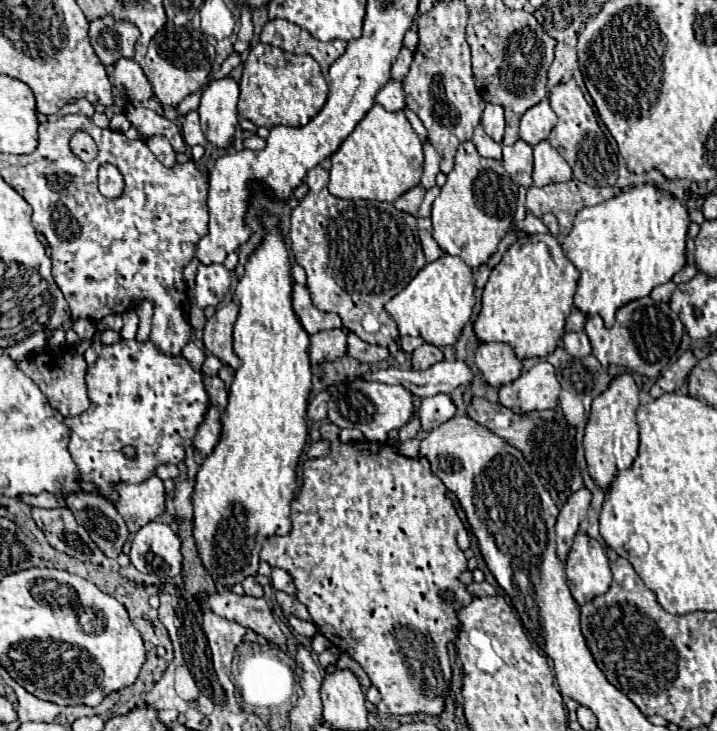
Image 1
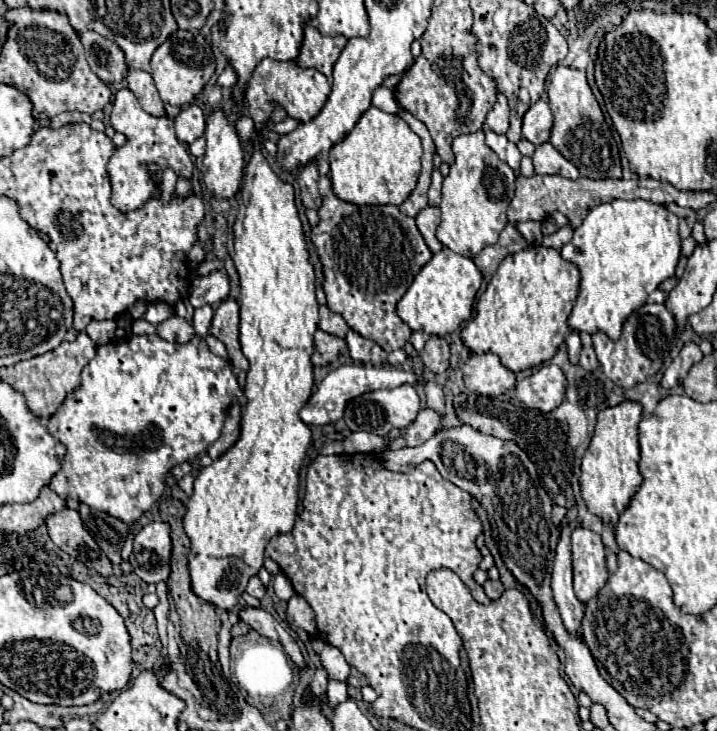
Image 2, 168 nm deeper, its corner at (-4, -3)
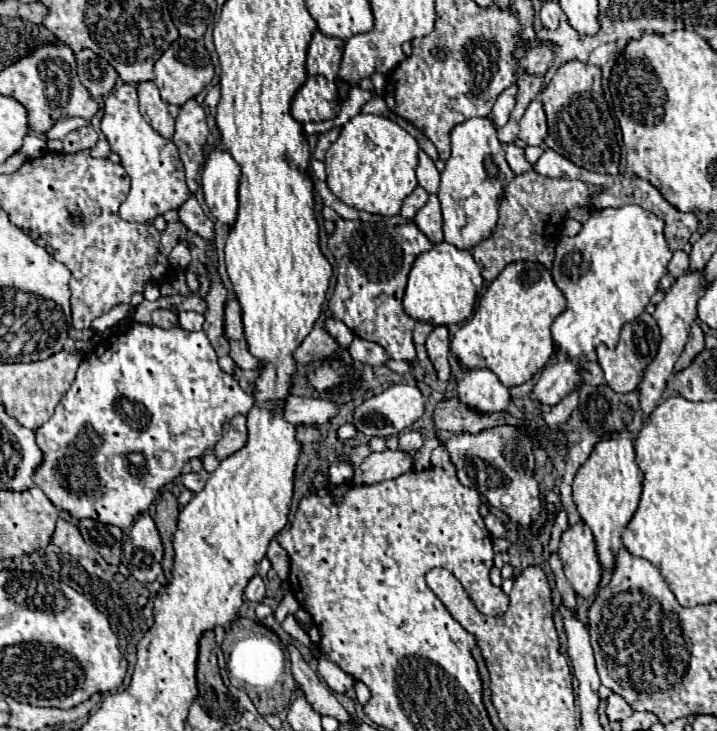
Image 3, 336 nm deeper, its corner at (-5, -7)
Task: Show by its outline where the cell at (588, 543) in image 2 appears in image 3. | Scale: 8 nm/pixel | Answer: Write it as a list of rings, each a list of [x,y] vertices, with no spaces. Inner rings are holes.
[[[578,523],[562,533],[560,539],[560,559],[564,563],[564,573],[576,595],[588,599],[596,593],[602,565],[596,553],[596,539],[588,525]]]

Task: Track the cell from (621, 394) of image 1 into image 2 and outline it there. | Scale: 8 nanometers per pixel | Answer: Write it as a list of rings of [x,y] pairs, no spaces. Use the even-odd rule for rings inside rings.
[[[625,401],[623,405],[603,409],[597,415],[595,433],[591,437],[589,449],[581,461],[581,495],[585,499],[587,509],[597,515],[603,523],[615,525],[619,515],[631,503],[631,497],[637,493],[643,477],[639,473],[639,421],[641,421],[641,405],[633,401]]]

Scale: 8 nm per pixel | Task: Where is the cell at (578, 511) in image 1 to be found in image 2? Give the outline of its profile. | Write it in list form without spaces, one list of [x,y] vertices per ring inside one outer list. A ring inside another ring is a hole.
[[[575,523],[567,525],[561,531],[561,539],[555,551],[555,561],[553,561],[553,579],[551,579],[551,589],[553,589],[553,601],[559,609],[559,615],[563,619],[563,627],[567,629],[569,635],[577,635],[581,631],[581,621],[583,621],[583,603],[575,597],[573,591],[573,573],[571,573],[571,531],[575,529]]]

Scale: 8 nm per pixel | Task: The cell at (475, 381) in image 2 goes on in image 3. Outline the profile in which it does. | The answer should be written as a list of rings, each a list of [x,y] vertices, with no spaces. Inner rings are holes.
[[[464,369],[458,381],[458,397],[480,413],[504,411],[510,403],[508,387],[490,369]]]

